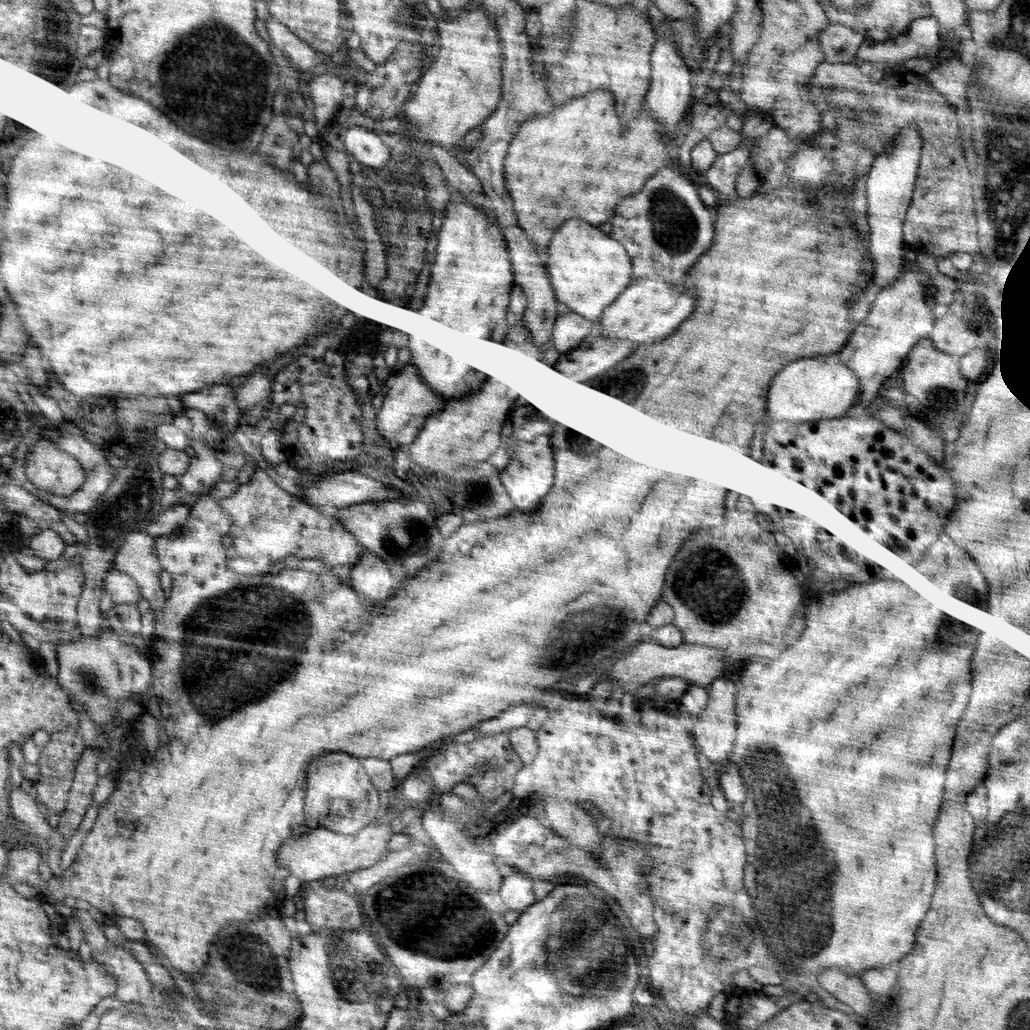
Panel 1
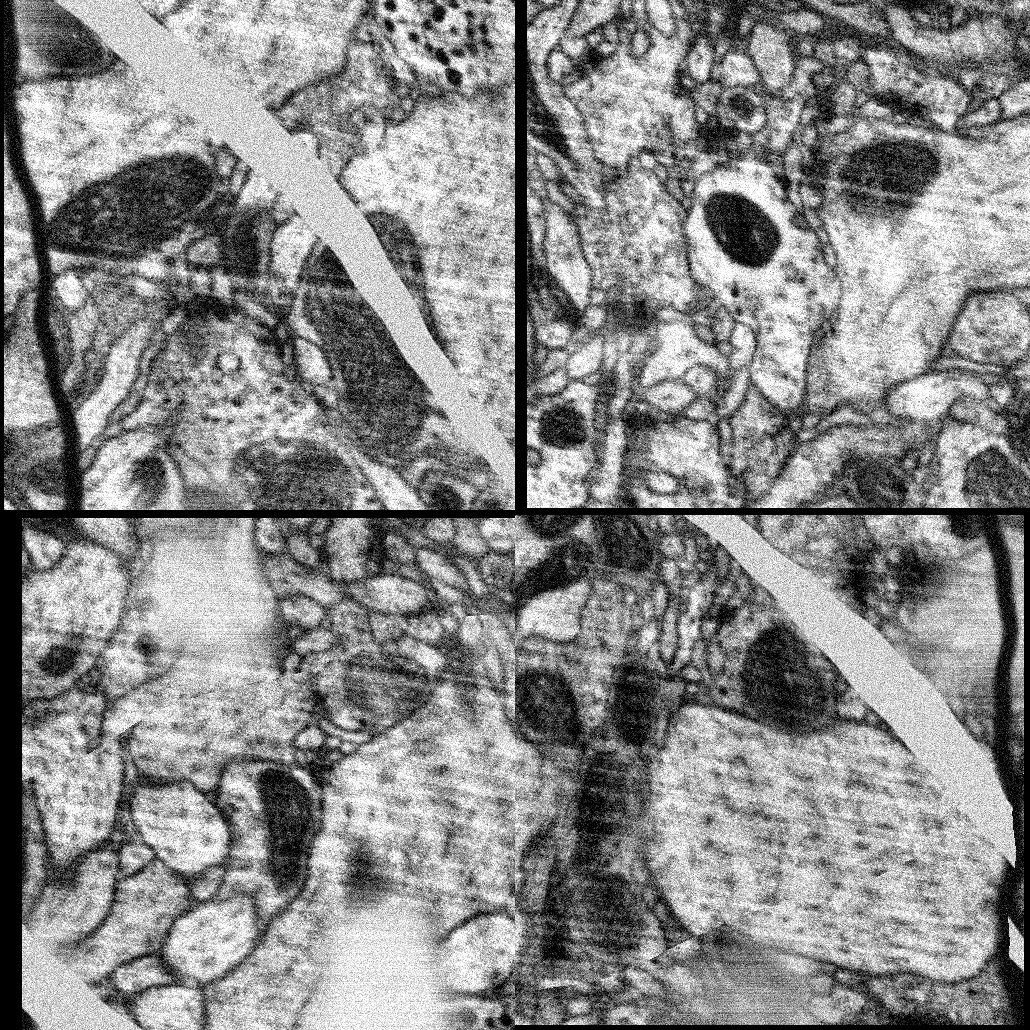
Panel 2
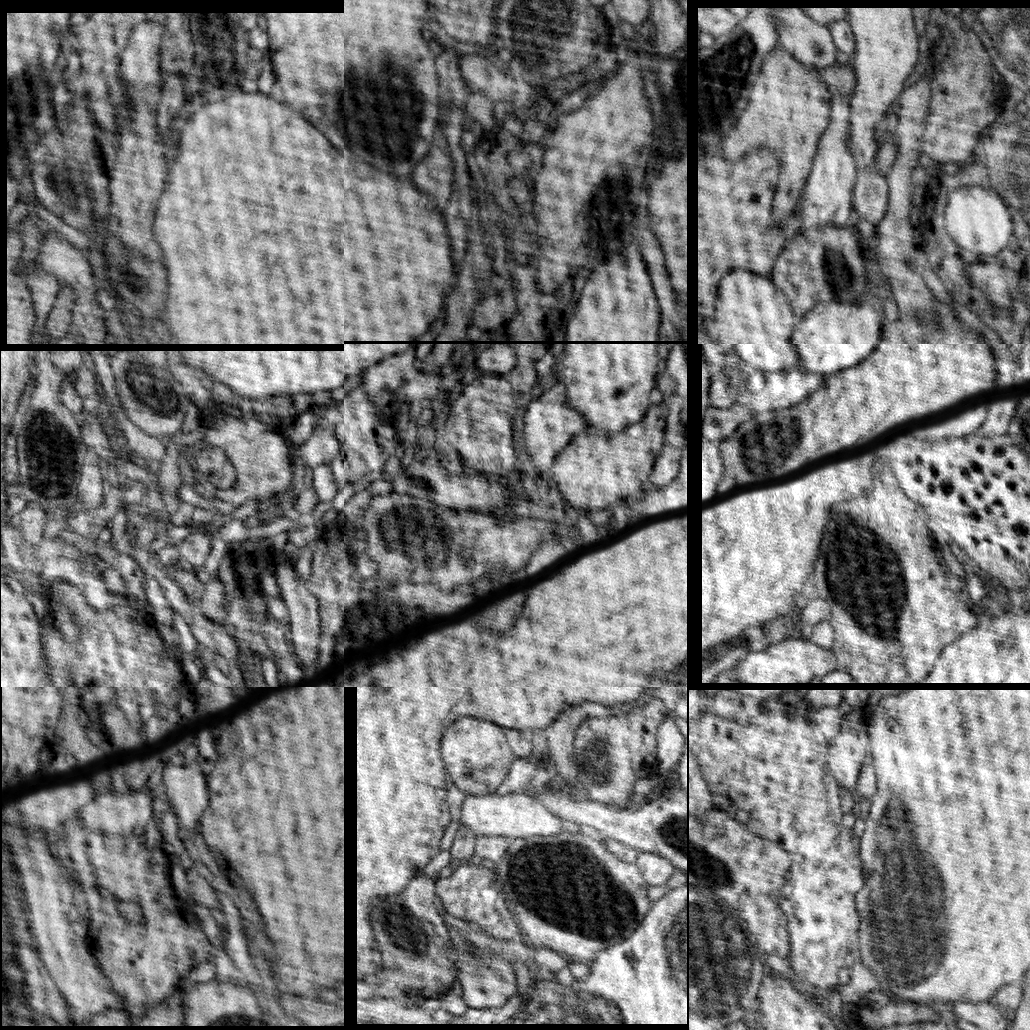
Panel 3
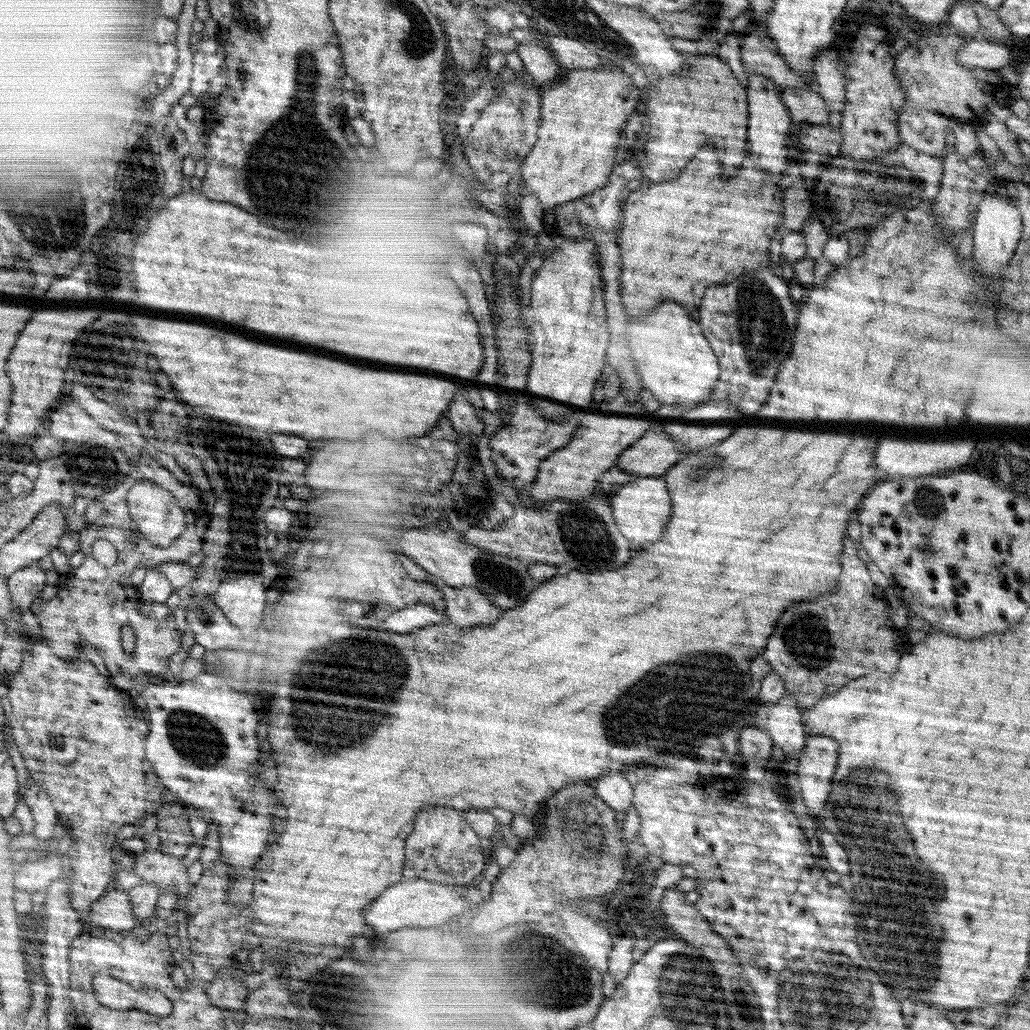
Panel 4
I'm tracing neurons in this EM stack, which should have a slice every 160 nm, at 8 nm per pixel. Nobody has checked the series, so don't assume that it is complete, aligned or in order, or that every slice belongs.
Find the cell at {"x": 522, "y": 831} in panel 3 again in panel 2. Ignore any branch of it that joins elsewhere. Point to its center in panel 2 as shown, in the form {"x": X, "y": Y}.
{"x": 928, "y": 398}

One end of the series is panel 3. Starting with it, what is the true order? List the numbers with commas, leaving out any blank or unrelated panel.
3, 1, 4, 2

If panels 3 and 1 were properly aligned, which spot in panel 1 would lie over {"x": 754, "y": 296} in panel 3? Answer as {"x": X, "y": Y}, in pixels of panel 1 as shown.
{"x": 595, "y": 252}

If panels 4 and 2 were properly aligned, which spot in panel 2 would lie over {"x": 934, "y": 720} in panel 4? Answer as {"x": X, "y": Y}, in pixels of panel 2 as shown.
{"x": 441, "y": 192}

